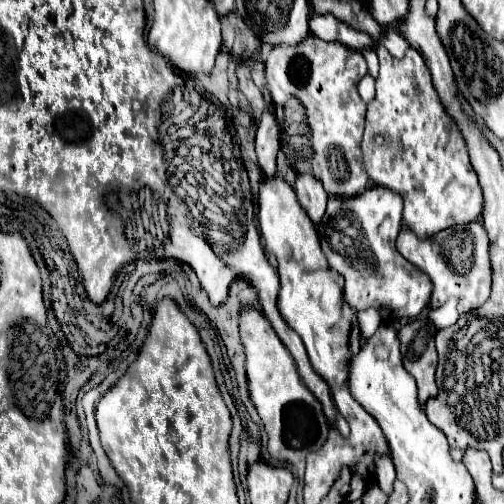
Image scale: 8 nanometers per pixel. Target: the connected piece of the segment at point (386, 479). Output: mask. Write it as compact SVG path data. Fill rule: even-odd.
M378 455L376 457L376 481L378 481L378 487L388 493L394 485L394 479L396 479L396 471L394 471L394 465L392 465L392 459L386 457L386 455Z

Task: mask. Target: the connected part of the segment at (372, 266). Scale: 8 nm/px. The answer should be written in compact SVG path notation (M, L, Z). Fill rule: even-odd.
M370 187L364 193L356 195L356 197L330 197L328 199L328 211L322 219L322 223L316 227L320 243L322 243L322 251L330 263L330 267L334 271L338 271L346 285L344 285L344 299L356 309L356 311L364 311L368 307L374 309L388 309L392 313L388 313L388 317L392 319L394 313L400 311L400 319L408 317L414 319L430 301L432 295L432 281L428 279L426 273L422 273L418 267L414 267L410 261L406 261L394 241L398 237L398 231L402 227L402 197L398 197L398 193L386 189L386 187Z

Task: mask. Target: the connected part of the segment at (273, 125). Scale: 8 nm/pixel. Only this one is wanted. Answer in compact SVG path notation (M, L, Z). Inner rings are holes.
M264 111L256 129L258 165L266 177L276 177L276 155L280 151L280 127L274 113Z

